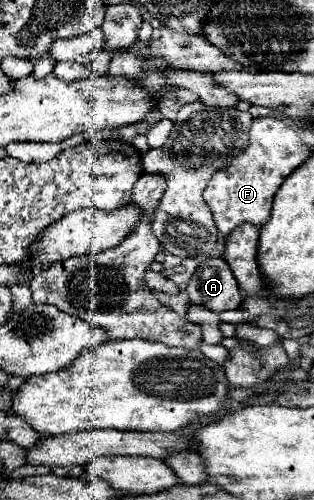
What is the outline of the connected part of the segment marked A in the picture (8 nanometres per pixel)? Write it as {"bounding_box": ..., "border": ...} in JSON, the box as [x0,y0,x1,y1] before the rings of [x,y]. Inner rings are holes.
{"bounding_box":[188,258,242,312],"border":[[[206,258],[188,282],[188,300],[210,312],[234,310],[242,304],[240,288],[224,258]]]}

